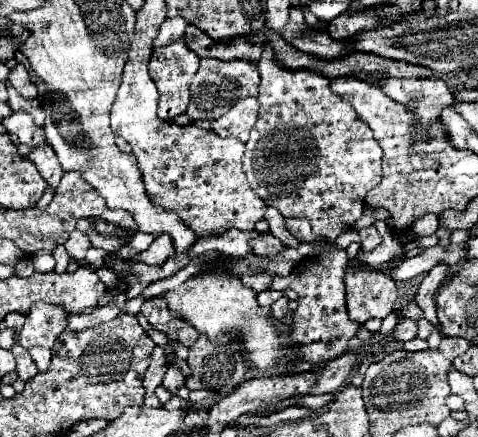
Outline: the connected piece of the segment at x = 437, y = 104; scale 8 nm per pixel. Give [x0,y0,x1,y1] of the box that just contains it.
[383,78,455,128]

